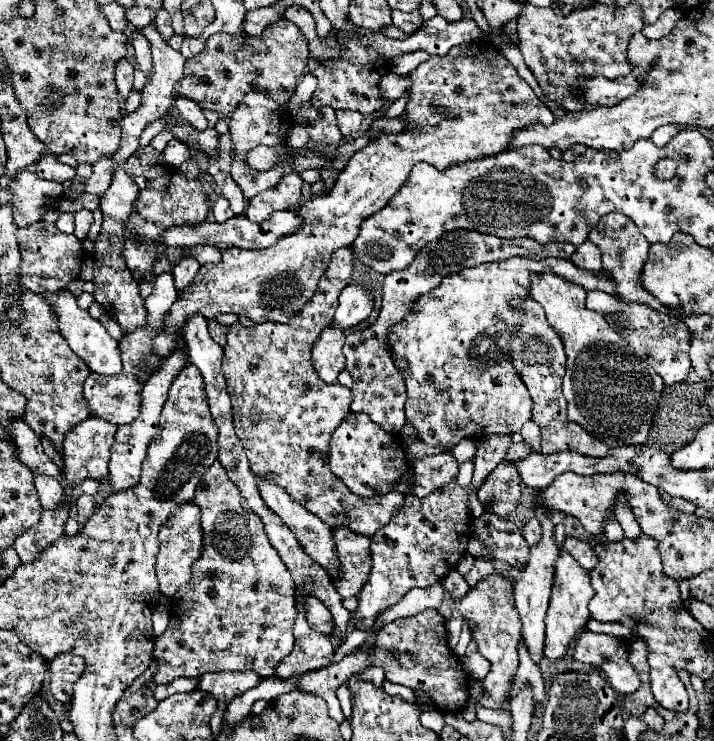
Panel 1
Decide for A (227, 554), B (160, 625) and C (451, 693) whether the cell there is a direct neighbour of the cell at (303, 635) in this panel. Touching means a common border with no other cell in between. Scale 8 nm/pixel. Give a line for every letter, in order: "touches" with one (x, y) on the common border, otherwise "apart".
A: touches (292, 633)
B: apart
C: touches (315, 669)

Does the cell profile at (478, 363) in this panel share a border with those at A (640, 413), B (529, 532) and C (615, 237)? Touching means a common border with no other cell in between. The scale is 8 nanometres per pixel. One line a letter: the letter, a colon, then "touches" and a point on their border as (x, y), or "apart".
A: touches (559, 276)
B: apart
C: touches (612, 279)

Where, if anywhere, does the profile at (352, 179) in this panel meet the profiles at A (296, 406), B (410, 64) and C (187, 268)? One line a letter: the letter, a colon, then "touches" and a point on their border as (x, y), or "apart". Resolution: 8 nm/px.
A: touches (312, 296)
B: touches (417, 66)
C: touches (191, 281)

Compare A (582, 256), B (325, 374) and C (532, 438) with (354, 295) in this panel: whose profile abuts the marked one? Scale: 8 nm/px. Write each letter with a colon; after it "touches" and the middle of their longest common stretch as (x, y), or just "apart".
A: apart
B: touches (338, 328)
C: apart

